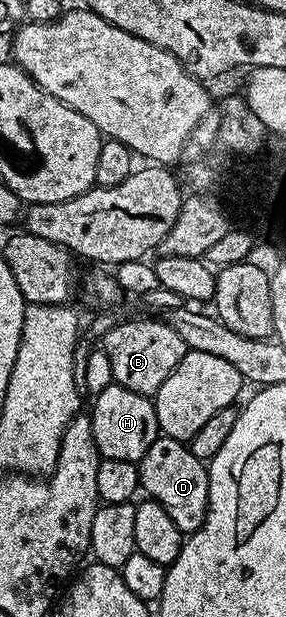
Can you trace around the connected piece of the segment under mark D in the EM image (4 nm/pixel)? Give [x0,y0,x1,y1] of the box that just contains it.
[137,435,210,534]

